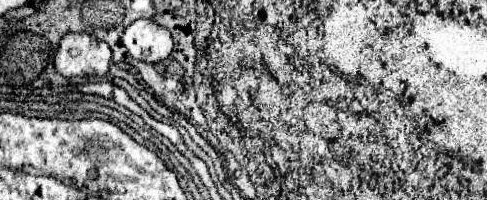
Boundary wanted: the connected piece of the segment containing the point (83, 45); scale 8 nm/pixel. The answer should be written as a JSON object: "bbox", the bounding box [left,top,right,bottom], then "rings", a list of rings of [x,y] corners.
{"bbox":[55,33,111,77],"rings":[[[67,33],[55,55],[55,69],[63,77],[105,77],[111,67],[111,49],[95,35]]]}

